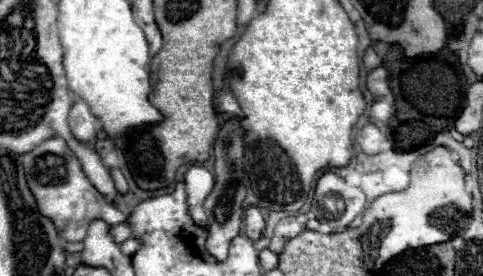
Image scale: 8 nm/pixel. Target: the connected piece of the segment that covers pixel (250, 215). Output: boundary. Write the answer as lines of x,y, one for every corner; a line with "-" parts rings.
248,208
246,210
246,236
250,240
258,240
262,236
262,230
264,230
266,222
262,218
262,212
258,208

